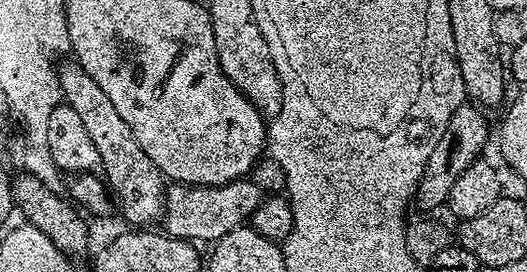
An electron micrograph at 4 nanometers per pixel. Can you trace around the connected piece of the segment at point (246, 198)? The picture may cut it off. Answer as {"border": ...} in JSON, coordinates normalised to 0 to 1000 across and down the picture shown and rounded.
{"border":[[[474,654],[438,662],[421,676],[338,676],[324,673],[313,702],[309,849],[342,882],[391,886],[391,897],[417,882],[436,846],[457,835],[476,805],[491,761],[501,710]]]}

